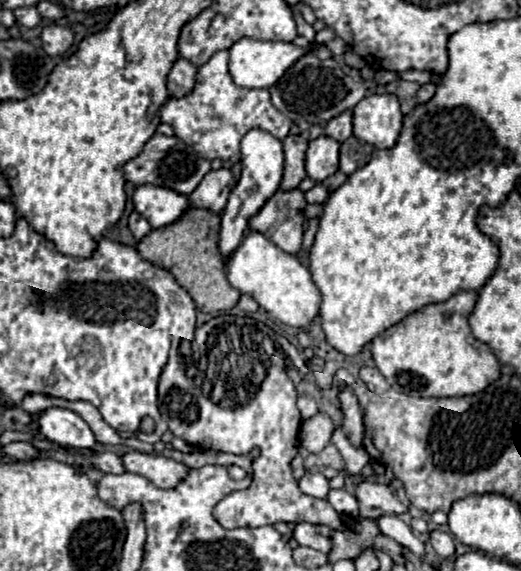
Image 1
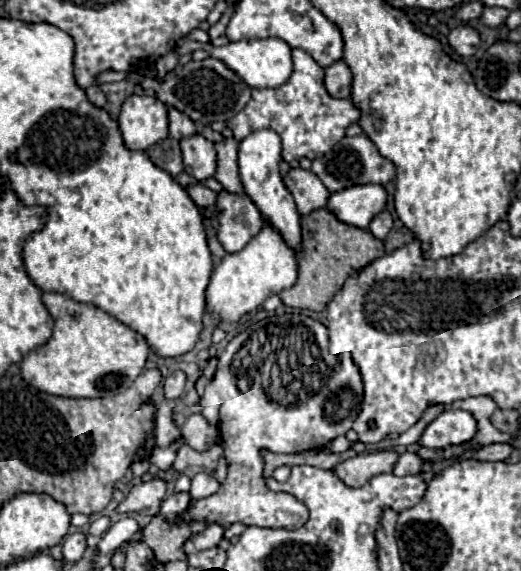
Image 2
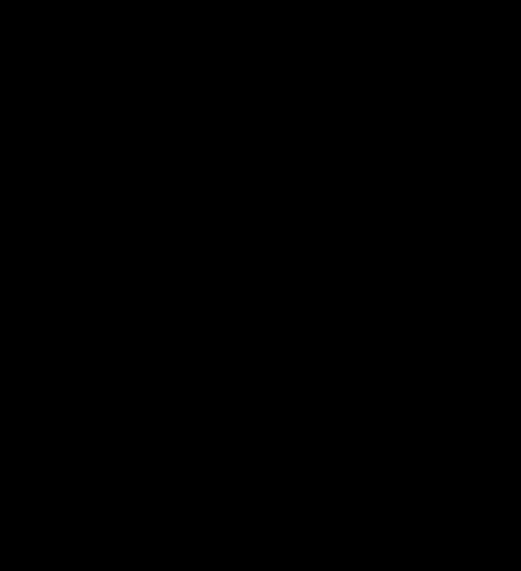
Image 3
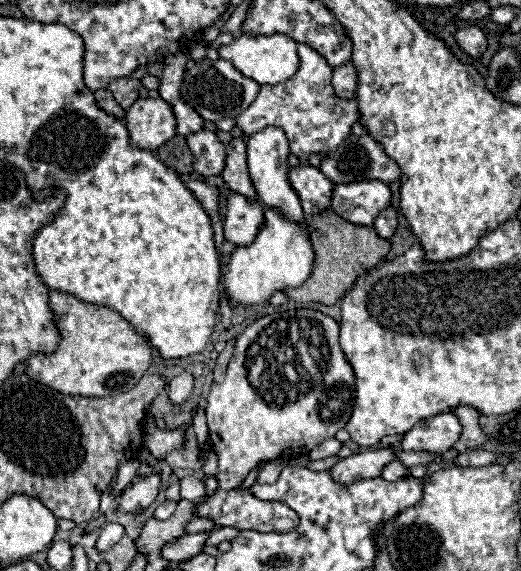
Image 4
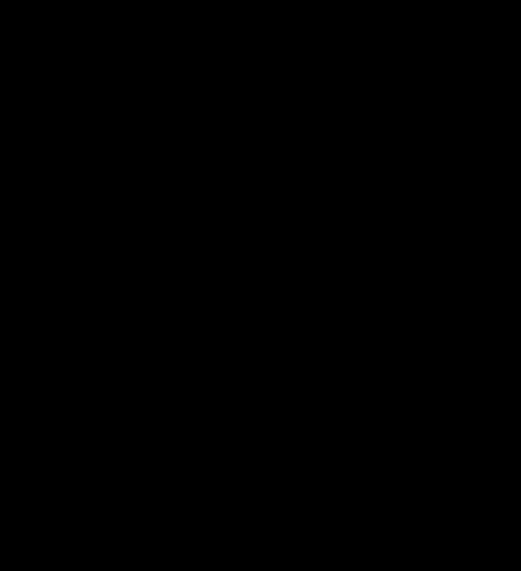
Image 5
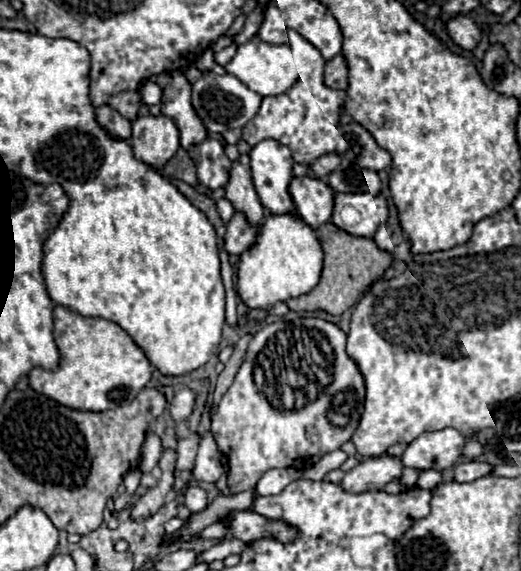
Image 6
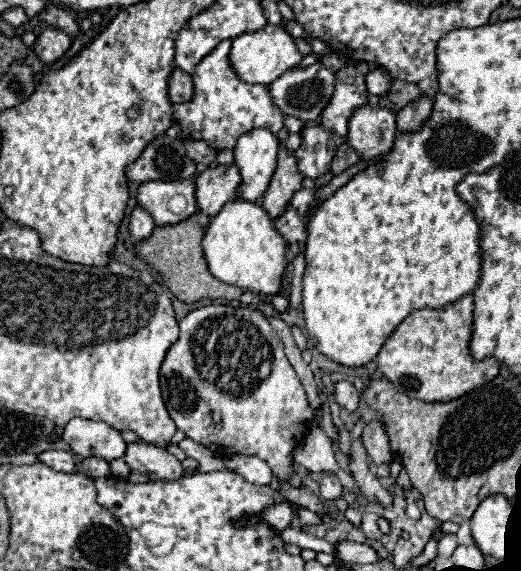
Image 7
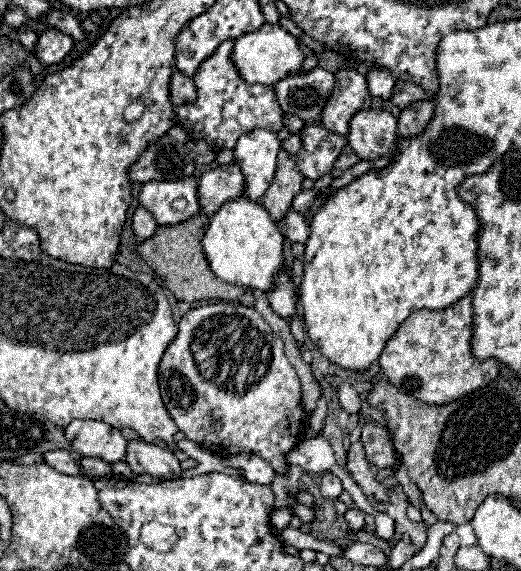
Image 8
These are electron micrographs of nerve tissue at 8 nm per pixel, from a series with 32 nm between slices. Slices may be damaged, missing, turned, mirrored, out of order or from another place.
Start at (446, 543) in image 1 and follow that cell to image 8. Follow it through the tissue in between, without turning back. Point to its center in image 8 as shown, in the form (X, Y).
(470, 558)

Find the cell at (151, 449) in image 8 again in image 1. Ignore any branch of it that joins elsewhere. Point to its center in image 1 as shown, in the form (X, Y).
(164, 474)

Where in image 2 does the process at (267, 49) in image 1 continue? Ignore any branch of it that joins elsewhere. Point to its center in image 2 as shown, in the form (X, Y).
(262, 64)

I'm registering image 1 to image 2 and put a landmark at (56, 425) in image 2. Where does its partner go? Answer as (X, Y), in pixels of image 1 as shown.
(443, 419)

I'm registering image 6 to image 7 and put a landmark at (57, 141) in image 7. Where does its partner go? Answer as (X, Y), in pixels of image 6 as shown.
(457, 129)

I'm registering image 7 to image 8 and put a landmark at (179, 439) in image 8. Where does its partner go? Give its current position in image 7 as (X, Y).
(179, 439)

